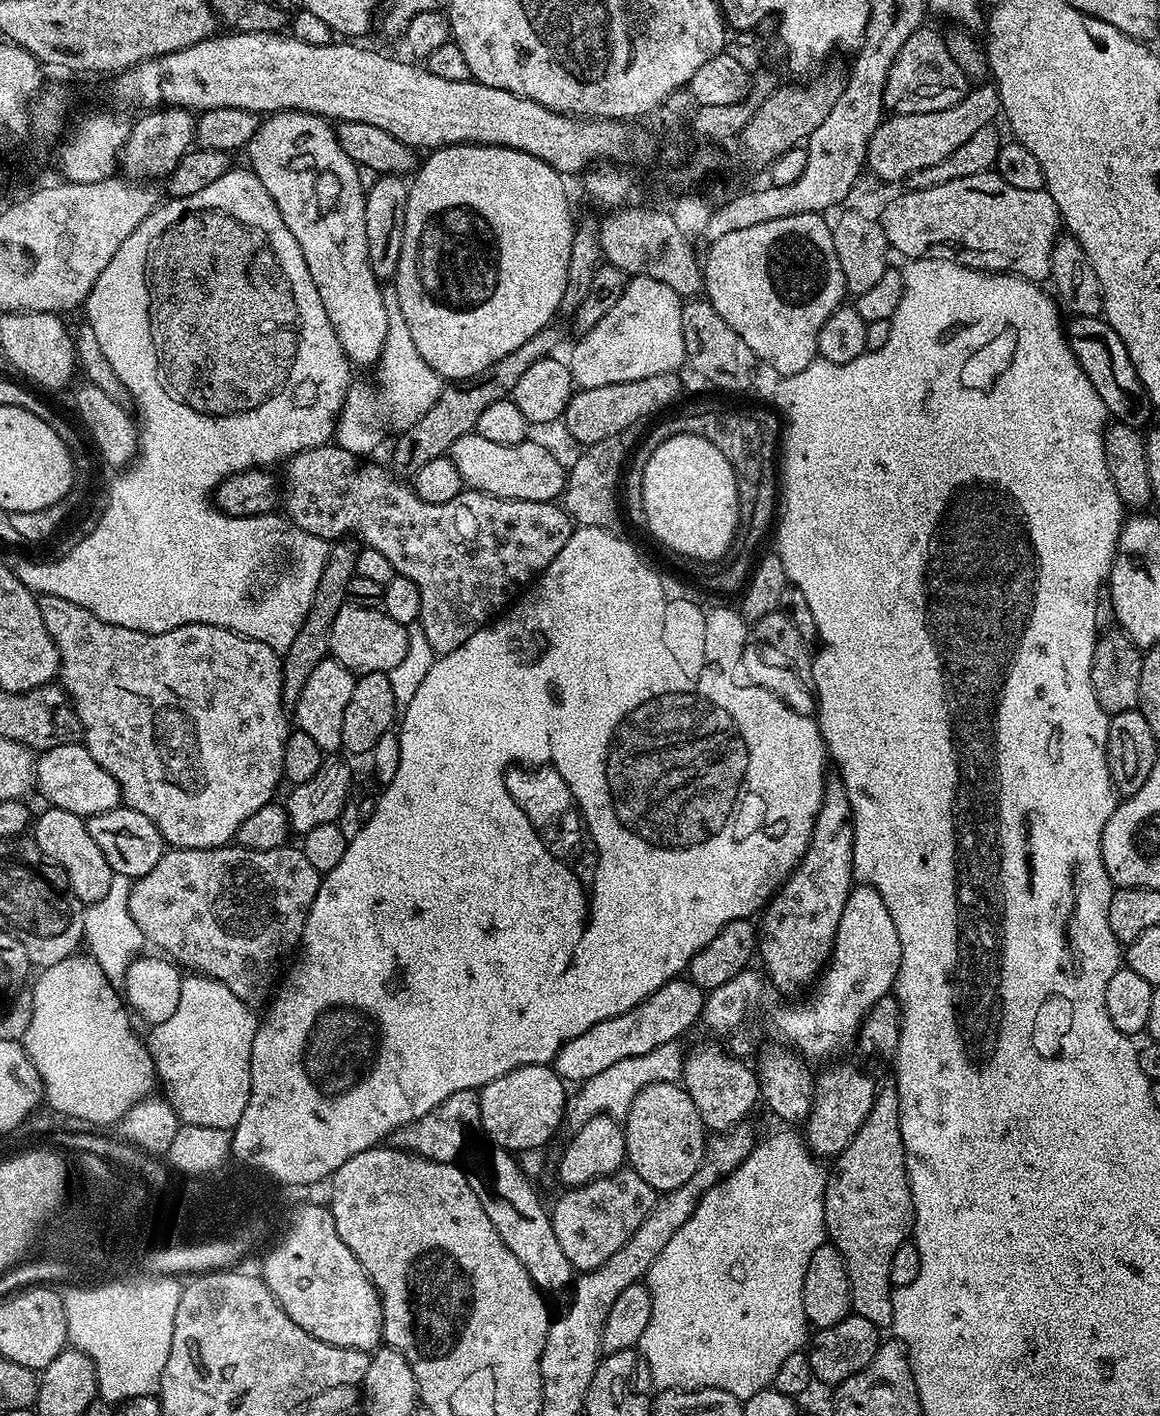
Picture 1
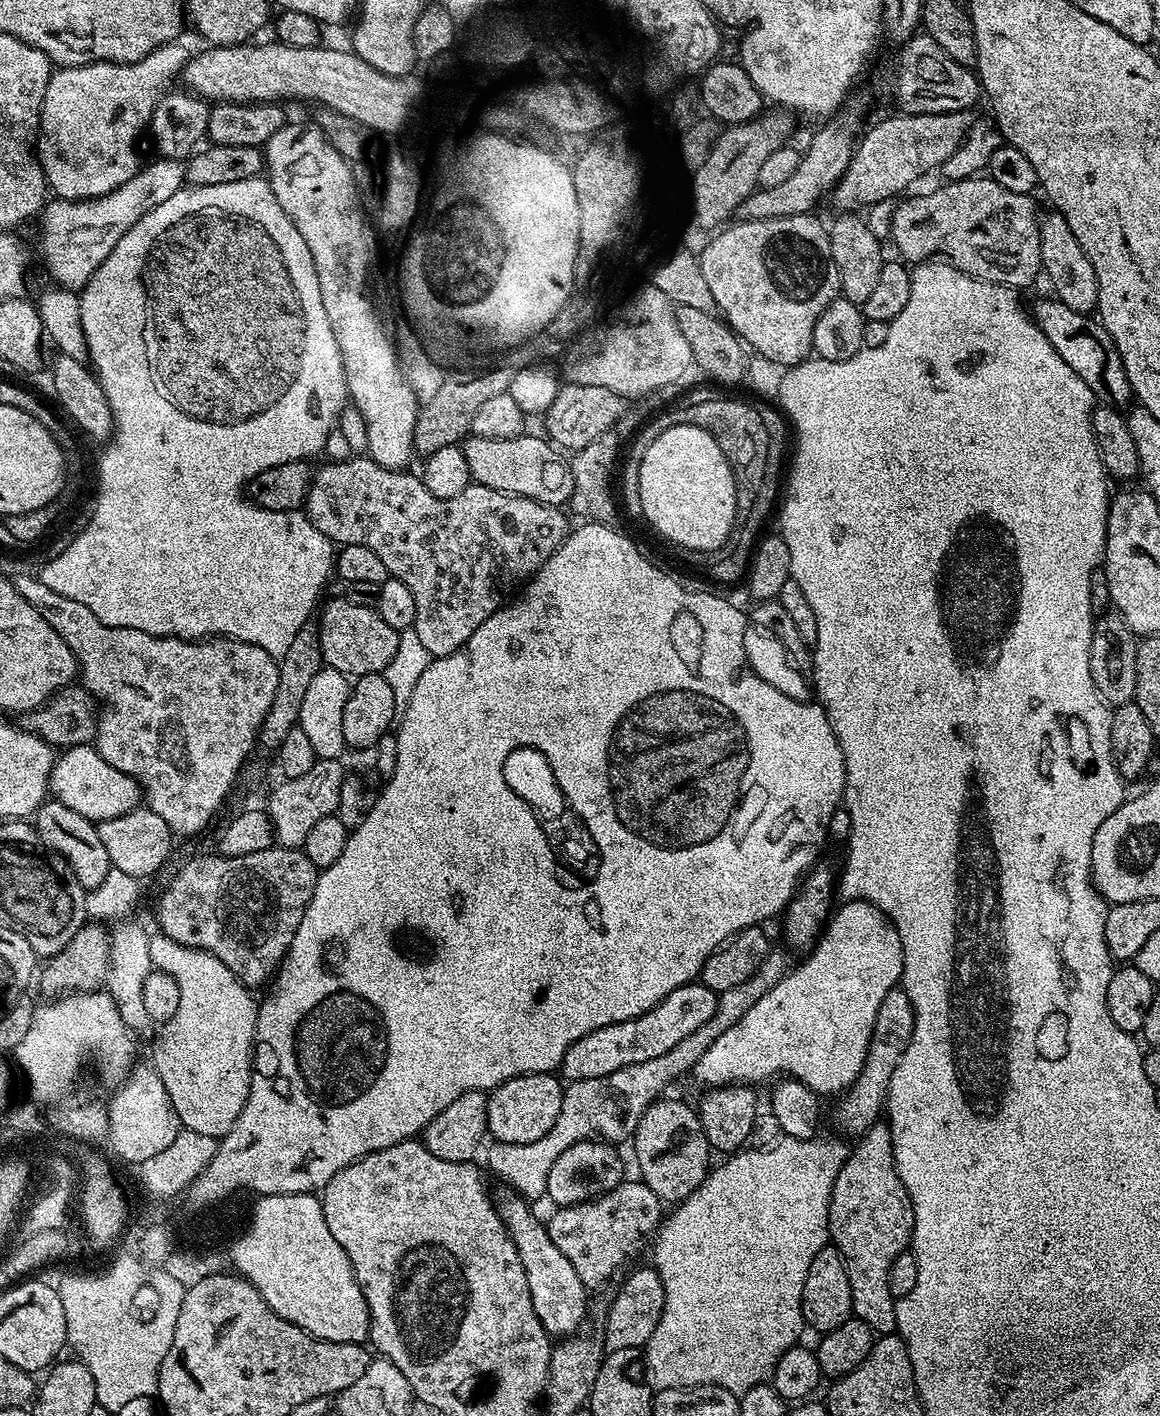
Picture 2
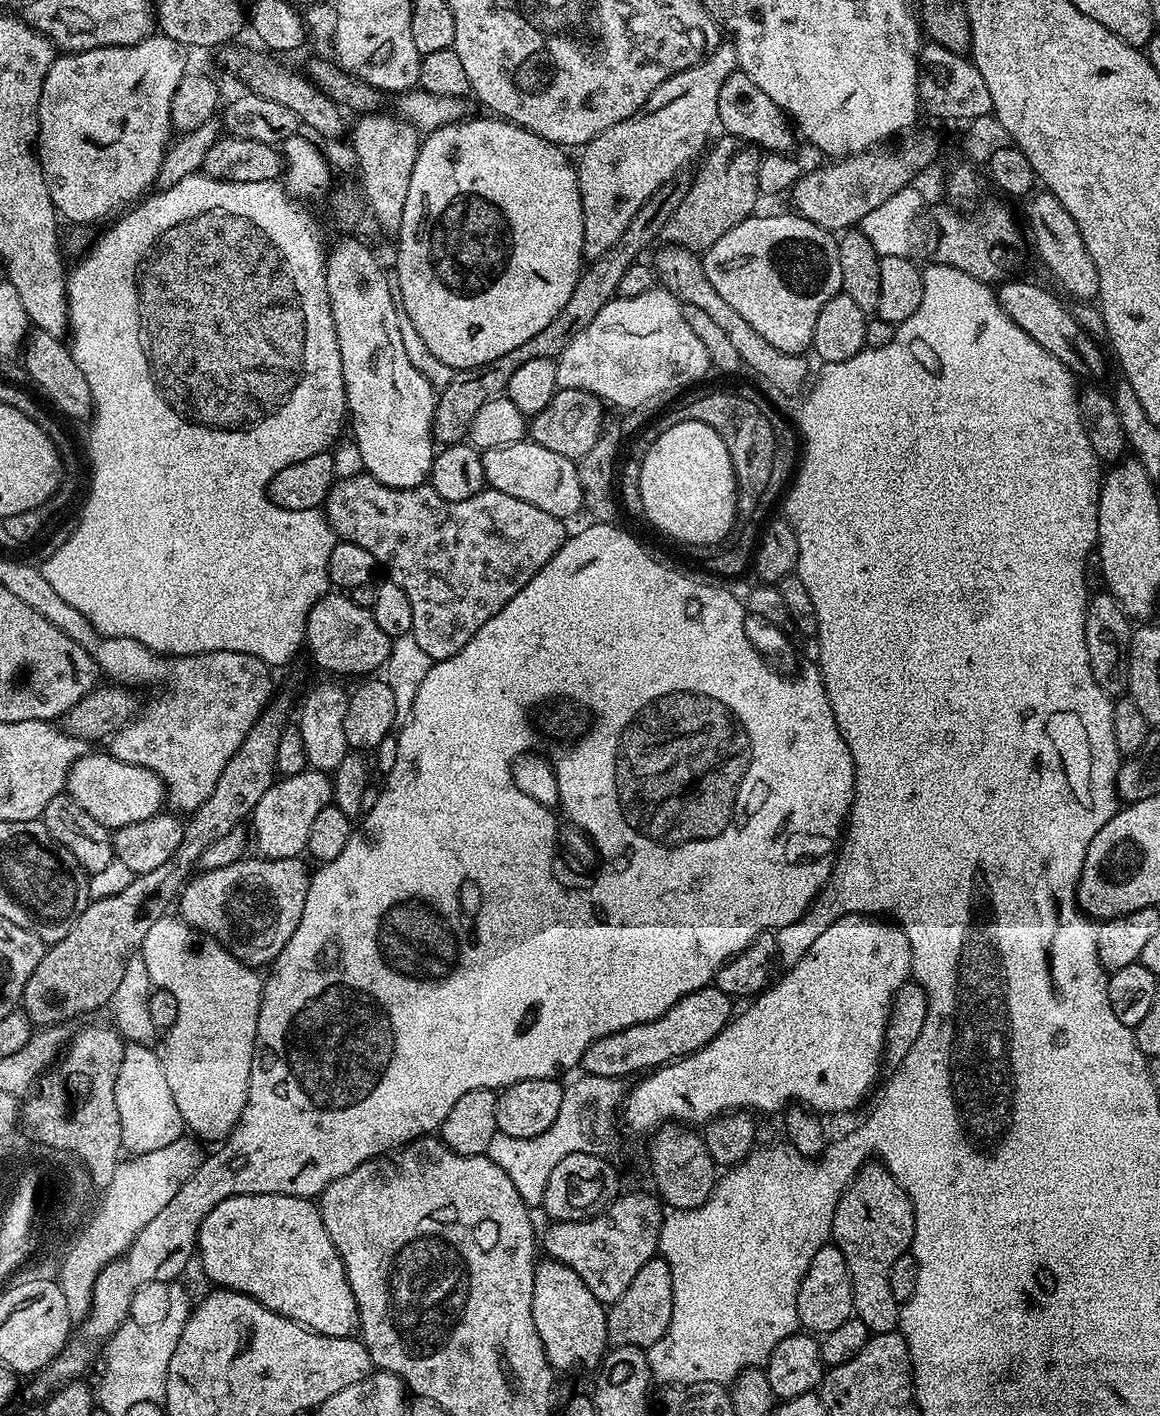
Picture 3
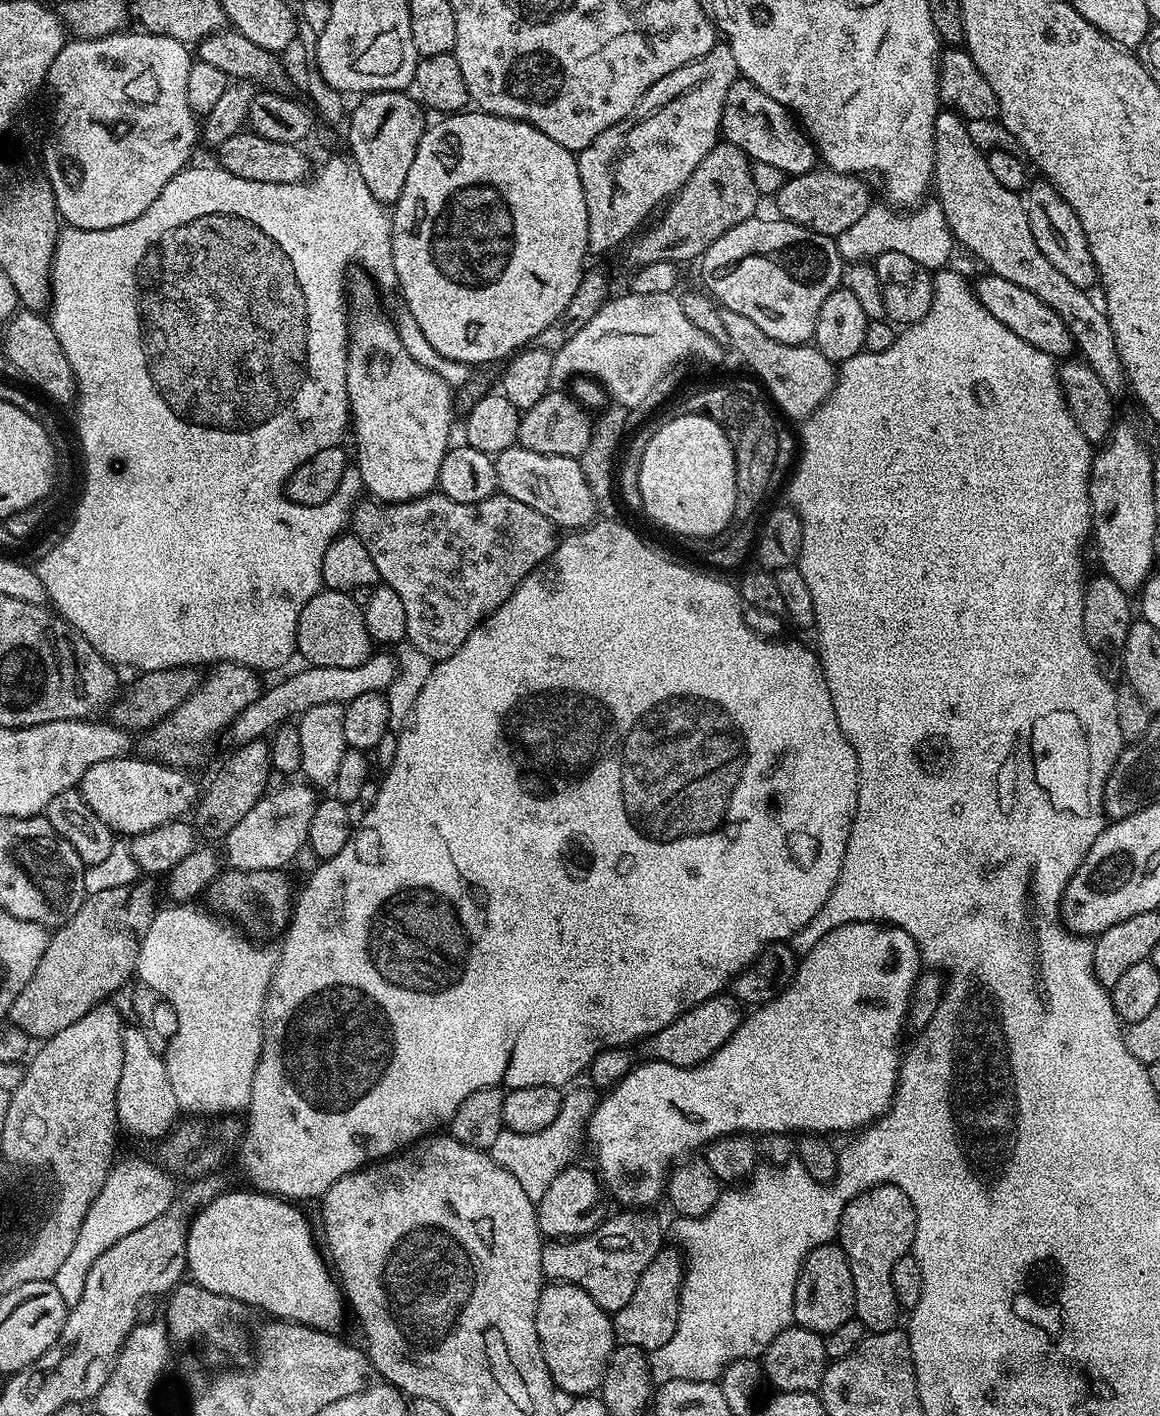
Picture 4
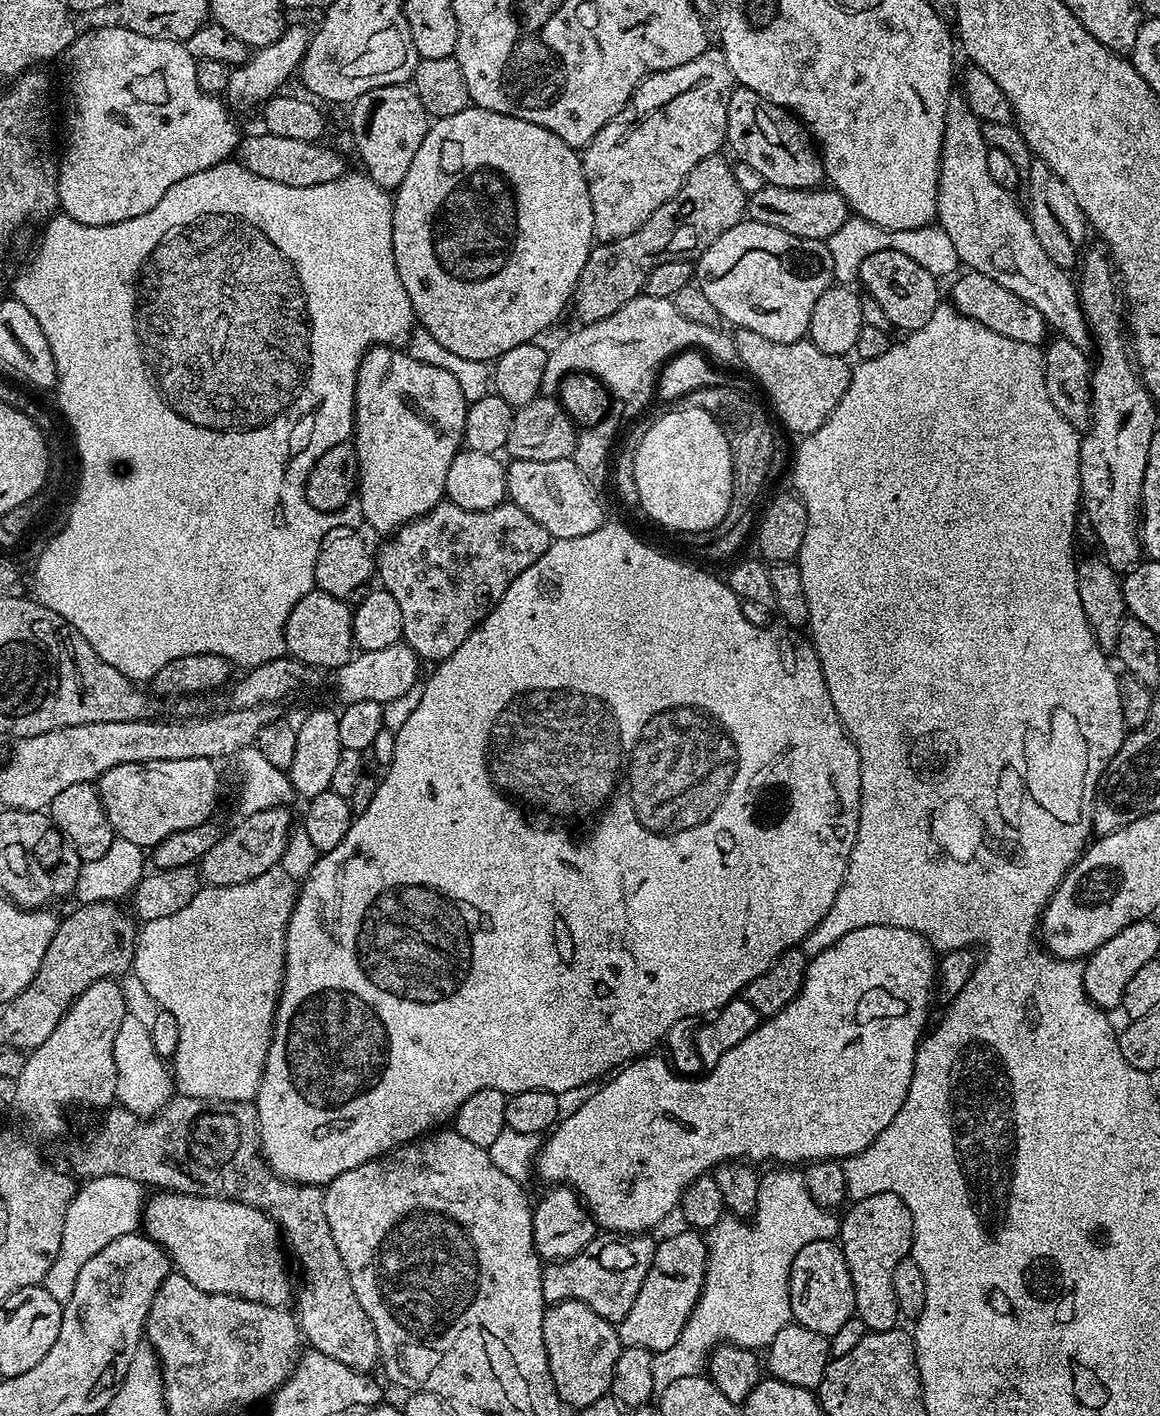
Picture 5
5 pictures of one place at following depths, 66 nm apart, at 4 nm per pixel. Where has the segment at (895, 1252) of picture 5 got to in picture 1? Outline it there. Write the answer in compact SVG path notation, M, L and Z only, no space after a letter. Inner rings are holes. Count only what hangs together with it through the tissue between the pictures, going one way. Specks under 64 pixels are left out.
M881 1087L877 1091L876 1101L866 1122L862 1122L858 1134L854 1134L854 1142L846 1146L843 1154L835 1157L834 1164L836 1173L833 1171L829 1175L824 1195L824 1230L827 1239L840 1251L844 1259L852 1291L852 1312L866 1318L866 1322L874 1322L876 1328L884 1330L892 1322L894 1289L890 1282L890 1261L894 1258L894 1250L898 1250L898 1246L909 1243L916 1223L916 1211L912 1205L912 1191L908 1185L908 1171L904 1161L898 1094L895 1087Z

